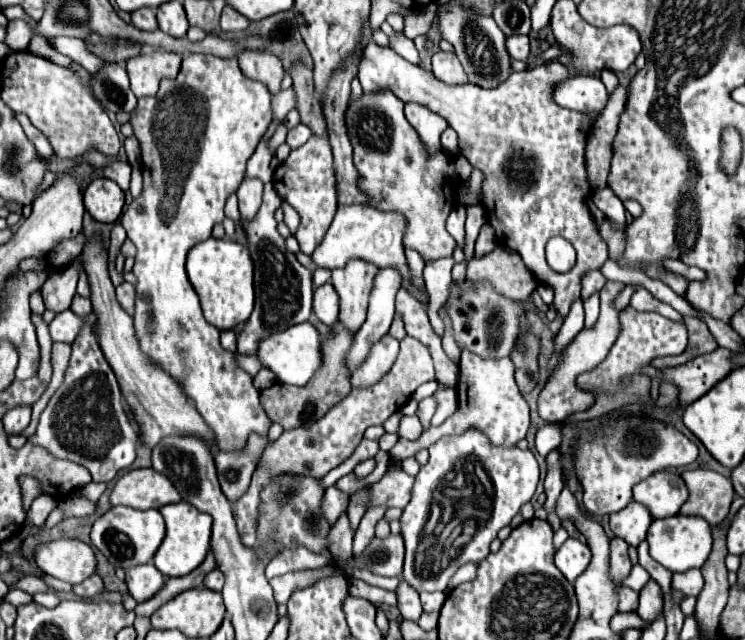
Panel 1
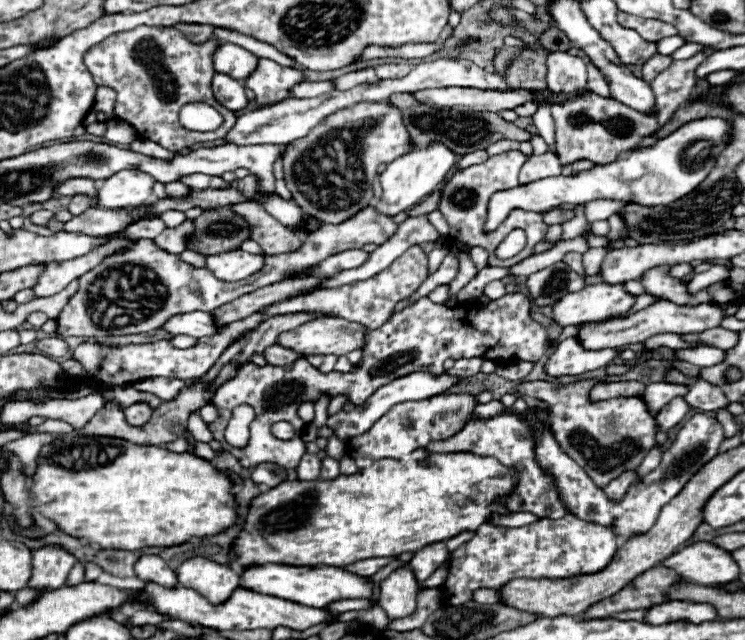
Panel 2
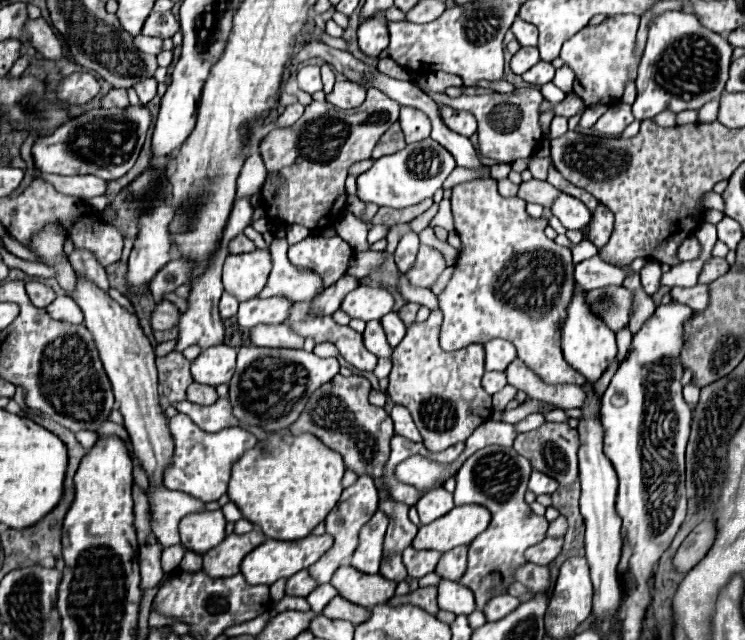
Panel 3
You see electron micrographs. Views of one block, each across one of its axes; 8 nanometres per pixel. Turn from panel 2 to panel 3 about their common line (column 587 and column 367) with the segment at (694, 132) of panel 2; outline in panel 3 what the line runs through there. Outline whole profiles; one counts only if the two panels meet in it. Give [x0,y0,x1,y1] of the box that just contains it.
[358,138,456,208]

